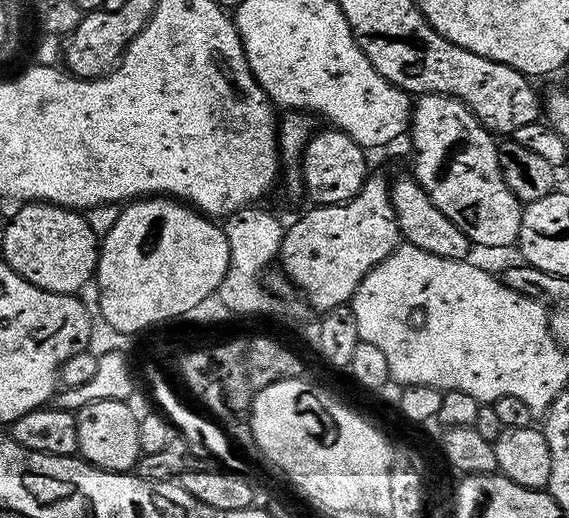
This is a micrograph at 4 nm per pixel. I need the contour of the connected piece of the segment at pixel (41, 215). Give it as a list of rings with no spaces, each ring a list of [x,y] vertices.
[[[28,206],[24,213],[15,221],[9,223],[6,230],[6,238],[2,241],[4,248],[3,263],[7,264],[13,272],[16,272],[26,282],[30,282],[36,288],[47,292],[53,292],[59,296],[76,296],[87,286],[93,283],[100,266],[101,241],[95,232],[86,223],[85,217],[73,214],[61,207],[53,206]]]

